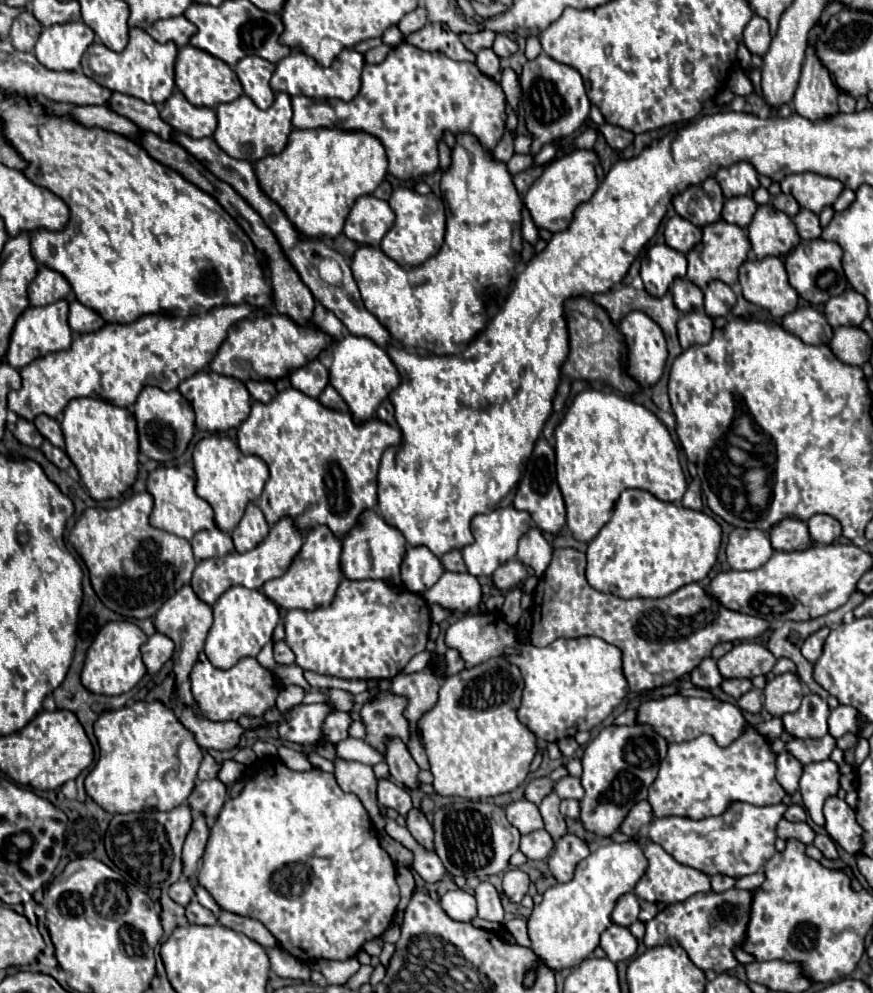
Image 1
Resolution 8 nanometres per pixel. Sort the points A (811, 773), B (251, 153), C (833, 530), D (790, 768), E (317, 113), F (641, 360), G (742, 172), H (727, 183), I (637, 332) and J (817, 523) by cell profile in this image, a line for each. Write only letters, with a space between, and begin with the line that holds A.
A
B
C J
D
E
F I
G H

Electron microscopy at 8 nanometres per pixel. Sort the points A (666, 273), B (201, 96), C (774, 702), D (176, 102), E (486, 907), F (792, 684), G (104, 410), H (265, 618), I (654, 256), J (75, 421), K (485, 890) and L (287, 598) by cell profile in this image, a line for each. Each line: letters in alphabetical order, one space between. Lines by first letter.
A I
B
C F
D
E K
G J
H
L

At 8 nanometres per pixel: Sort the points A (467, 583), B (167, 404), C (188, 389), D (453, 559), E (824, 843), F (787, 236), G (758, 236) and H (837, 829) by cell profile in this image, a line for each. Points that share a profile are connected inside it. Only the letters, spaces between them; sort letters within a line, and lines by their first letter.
A
B
C
D
E
F G
H

